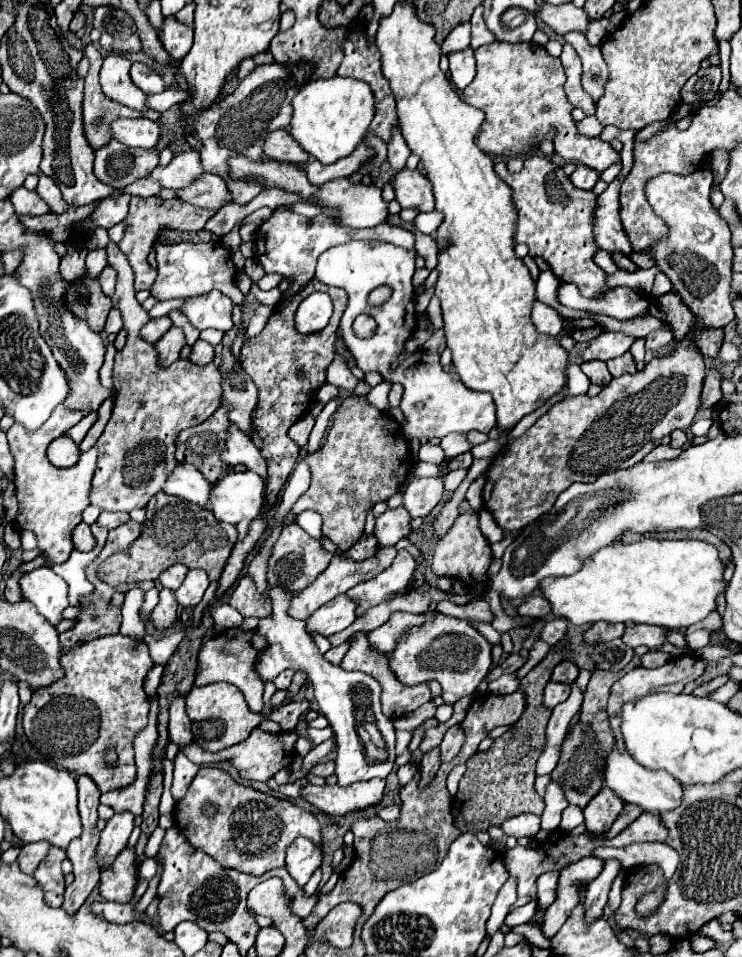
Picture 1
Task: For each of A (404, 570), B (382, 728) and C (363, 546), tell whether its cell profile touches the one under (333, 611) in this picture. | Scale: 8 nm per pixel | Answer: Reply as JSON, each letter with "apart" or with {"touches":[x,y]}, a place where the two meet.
{"A":{"touches":[357,599]},"B":{"touches":[306,628]},"C":"apart"}

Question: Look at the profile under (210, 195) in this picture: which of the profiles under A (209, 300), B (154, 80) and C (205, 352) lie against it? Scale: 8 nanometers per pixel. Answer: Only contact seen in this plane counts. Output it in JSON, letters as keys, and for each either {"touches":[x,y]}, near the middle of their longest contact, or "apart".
{"A":"apart","B":"apart","C":"apart"}

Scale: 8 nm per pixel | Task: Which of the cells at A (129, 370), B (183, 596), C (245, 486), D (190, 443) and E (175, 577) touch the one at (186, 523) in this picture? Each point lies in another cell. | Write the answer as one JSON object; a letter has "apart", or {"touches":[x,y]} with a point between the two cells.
{"A":{"touches":[151,497]},"B":{"touches":[203,570]},"C":{"touches":[220,520]},"D":"apart","E":{"touches":[171,565]}}

